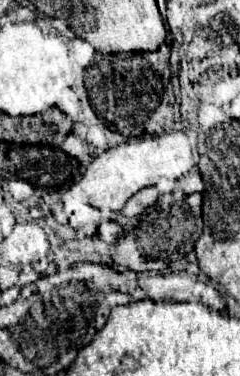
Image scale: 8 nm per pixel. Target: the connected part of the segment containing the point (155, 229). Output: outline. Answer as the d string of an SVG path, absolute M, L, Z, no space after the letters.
M171 192L161 196L141 218L141 224L135 226L131 232L127 232L117 246L113 248L113 262L121 268L127 268L131 272L161 272L171 262L183 258L193 250L195 240L201 234L201 222L199 222L199 194L181 194Z

